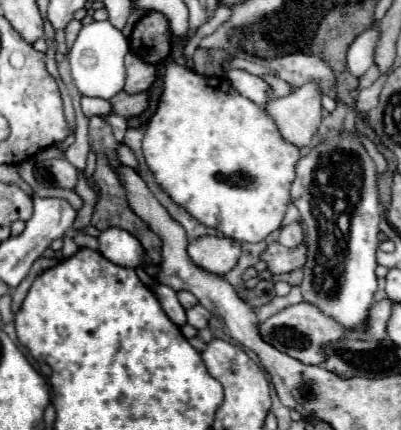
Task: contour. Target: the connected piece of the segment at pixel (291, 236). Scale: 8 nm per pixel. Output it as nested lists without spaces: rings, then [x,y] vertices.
[[[290,223],[286,227],[280,229],[280,237],[278,237],[278,243],[284,245],[286,249],[296,249],[300,243],[302,243],[302,227],[300,223]]]

